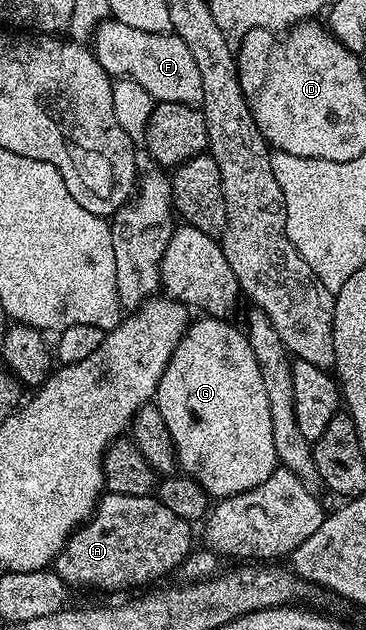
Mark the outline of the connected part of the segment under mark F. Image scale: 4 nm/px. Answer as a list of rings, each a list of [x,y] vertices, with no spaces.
[[[106,21],[96,27],[91,39],[91,50],[108,75],[143,85],[143,89],[147,89],[147,93],[151,93],[157,103],[201,106],[203,81],[195,66],[195,57],[191,57],[191,49],[183,45],[179,36],[163,31],[131,29],[122,27],[116,21]]]

